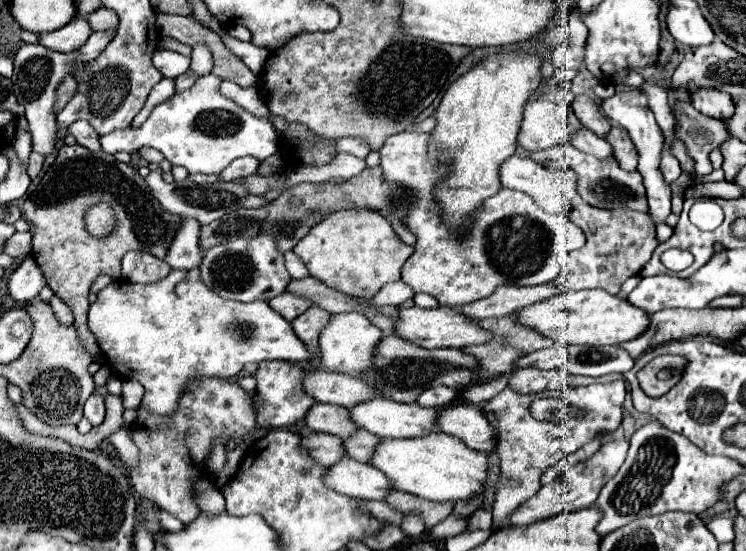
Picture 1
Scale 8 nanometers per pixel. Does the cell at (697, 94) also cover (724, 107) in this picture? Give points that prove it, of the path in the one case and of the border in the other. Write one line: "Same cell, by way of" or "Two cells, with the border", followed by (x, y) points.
Same cell, by way of (711, 95)

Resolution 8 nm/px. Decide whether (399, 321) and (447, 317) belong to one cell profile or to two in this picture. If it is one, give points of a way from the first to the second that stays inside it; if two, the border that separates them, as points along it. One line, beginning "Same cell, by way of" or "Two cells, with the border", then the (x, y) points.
Same cell, by way of (423, 330)

